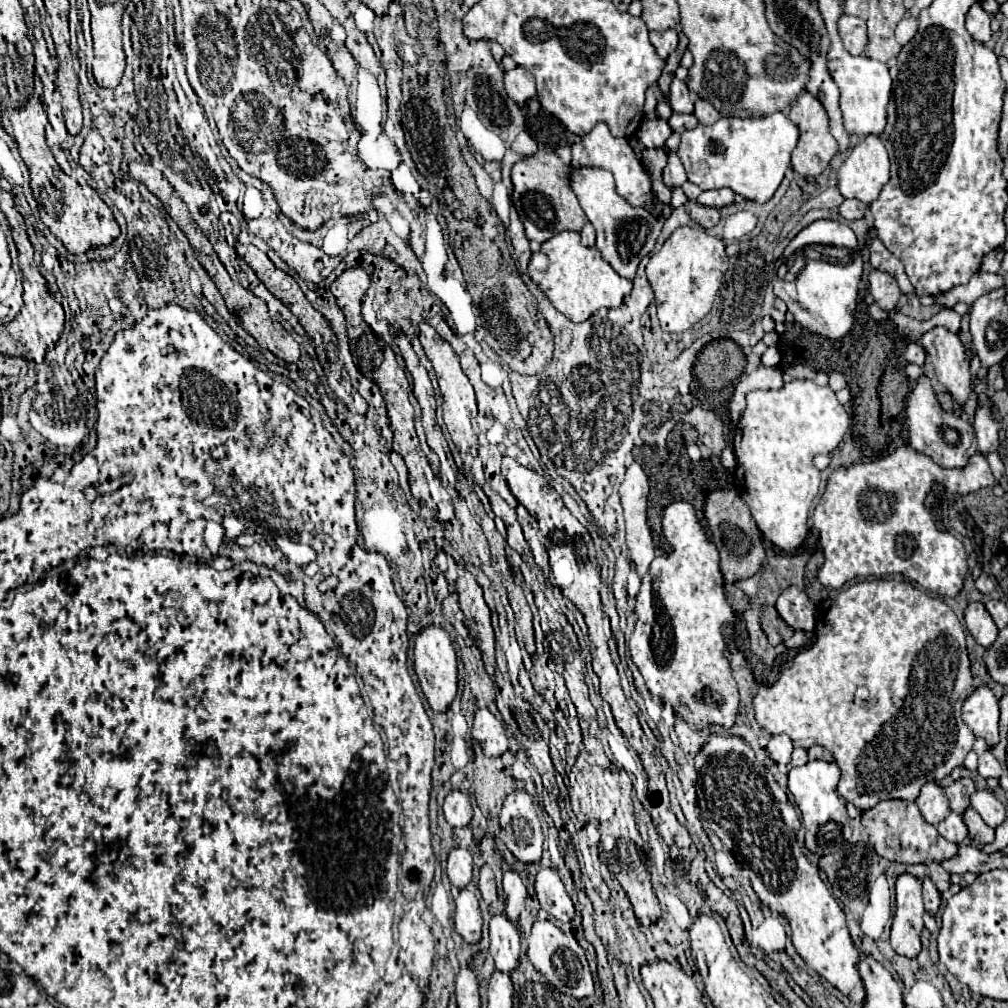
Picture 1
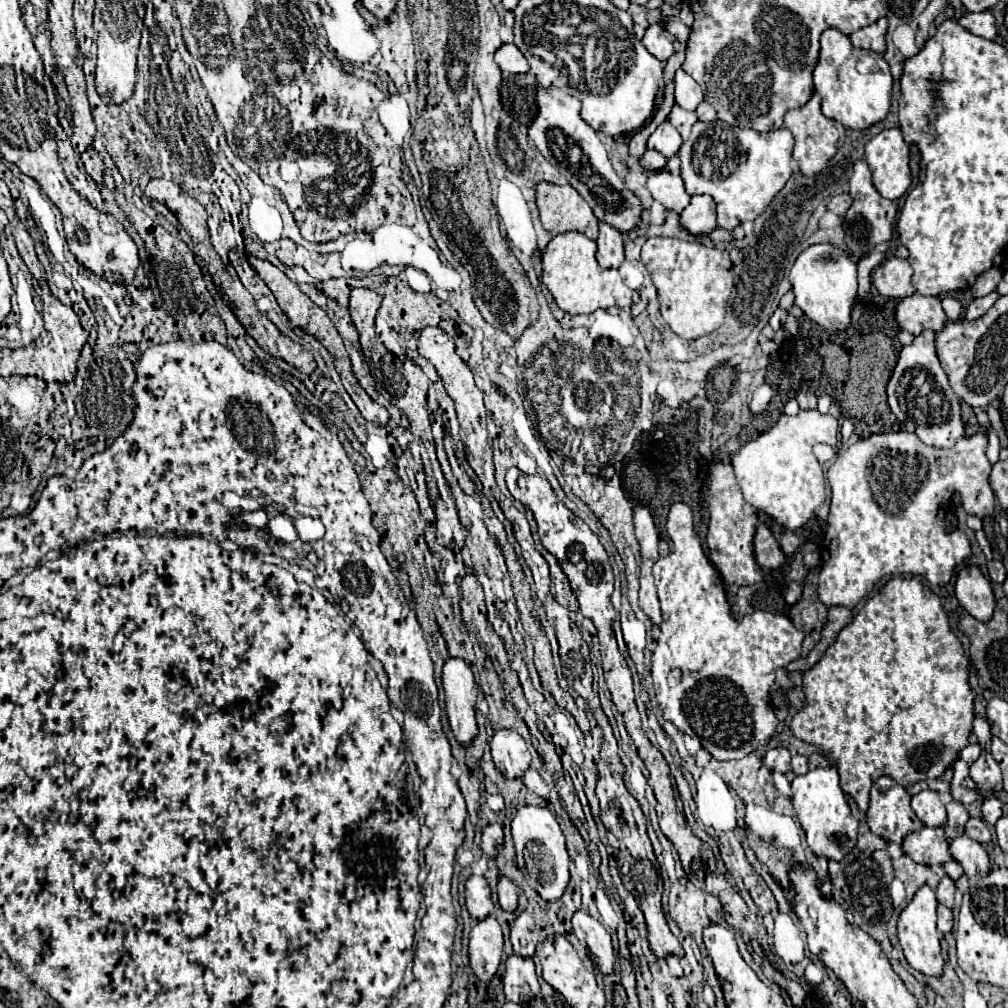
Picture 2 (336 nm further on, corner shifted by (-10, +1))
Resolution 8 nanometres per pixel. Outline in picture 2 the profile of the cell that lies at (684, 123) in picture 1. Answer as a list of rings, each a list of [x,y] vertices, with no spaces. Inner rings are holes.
[[[673,106],[671,114],[669,114],[669,122],[679,130],[679,134],[683,136],[683,140],[687,140],[687,136],[691,134],[691,128],[693,124],[697,122],[697,114],[695,112],[689,112],[689,110],[683,110],[681,106]]]

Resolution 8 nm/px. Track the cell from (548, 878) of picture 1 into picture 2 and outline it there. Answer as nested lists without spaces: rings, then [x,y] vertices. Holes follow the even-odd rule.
[[[577,910],[573,914],[573,932],[575,936],[583,936],[589,954],[593,956],[593,964],[603,972],[603,974],[611,974],[613,972],[613,962],[615,962],[615,954],[613,954],[613,944],[611,944],[611,936],[607,934],[607,930],[601,926],[599,920],[595,920],[591,914]]]

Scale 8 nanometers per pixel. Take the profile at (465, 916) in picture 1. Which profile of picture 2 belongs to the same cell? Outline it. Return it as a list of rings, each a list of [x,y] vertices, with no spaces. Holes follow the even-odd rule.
[[[493,916],[477,920],[469,932],[469,958],[471,968],[479,980],[487,982],[495,976],[501,964],[503,934],[501,926]]]

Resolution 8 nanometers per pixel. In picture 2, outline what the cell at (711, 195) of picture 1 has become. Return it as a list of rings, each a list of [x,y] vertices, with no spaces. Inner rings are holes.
[[[697,194],[691,198],[691,204],[681,212],[681,224],[691,234],[709,234],[717,228],[715,220],[715,200],[707,194]]]

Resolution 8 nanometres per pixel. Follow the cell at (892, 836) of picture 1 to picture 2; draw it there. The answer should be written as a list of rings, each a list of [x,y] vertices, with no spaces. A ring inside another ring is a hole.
[[[889,776],[875,780],[871,788],[867,824],[871,832],[895,844],[923,826],[911,808],[909,792]]]

